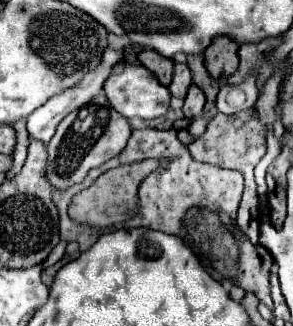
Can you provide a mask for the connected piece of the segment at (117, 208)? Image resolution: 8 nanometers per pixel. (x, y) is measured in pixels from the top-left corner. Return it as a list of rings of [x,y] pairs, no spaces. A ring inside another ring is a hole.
[[[143,159],[131,165],[119,165],[115,169],[105,171],[89,189],[77,193],[69,205],[69,217],[75,223],[93,225],[93,227],[109,227],[115,223],[127,221],[137,209],[137,187],[151,171],[159,167],[157,159]]]

